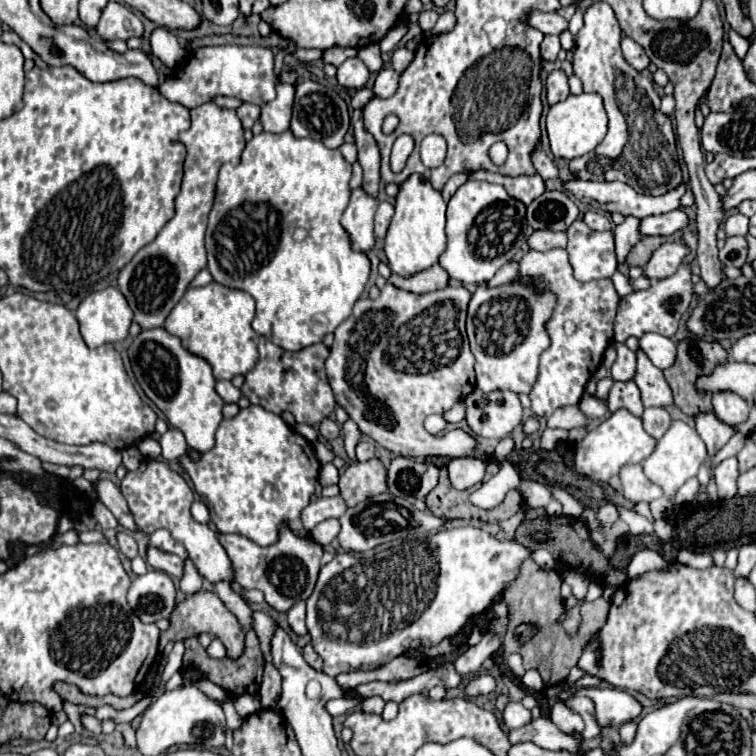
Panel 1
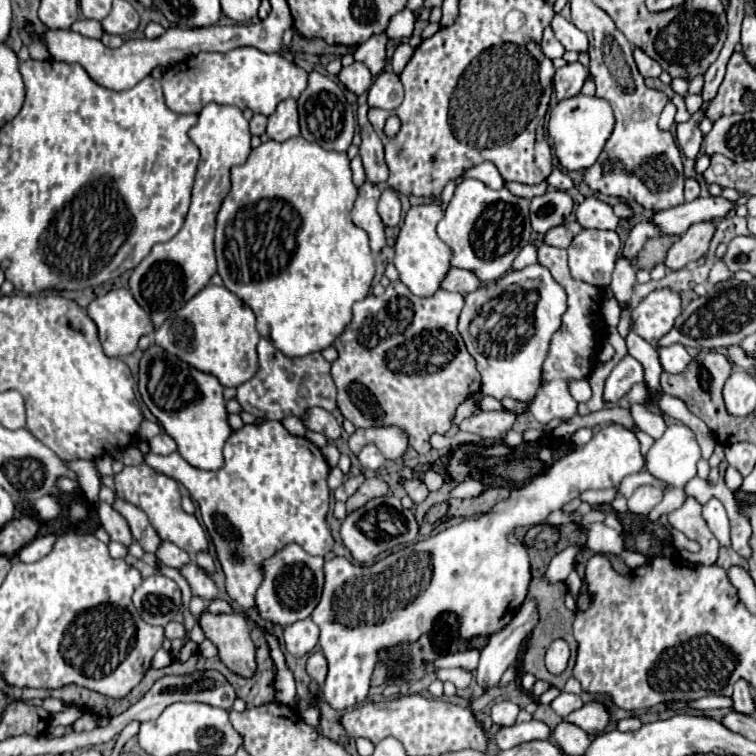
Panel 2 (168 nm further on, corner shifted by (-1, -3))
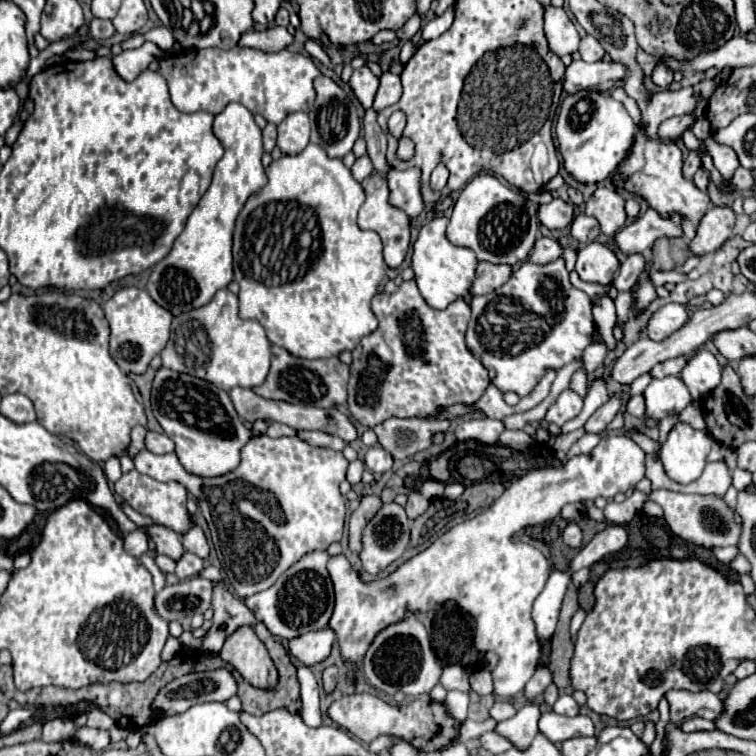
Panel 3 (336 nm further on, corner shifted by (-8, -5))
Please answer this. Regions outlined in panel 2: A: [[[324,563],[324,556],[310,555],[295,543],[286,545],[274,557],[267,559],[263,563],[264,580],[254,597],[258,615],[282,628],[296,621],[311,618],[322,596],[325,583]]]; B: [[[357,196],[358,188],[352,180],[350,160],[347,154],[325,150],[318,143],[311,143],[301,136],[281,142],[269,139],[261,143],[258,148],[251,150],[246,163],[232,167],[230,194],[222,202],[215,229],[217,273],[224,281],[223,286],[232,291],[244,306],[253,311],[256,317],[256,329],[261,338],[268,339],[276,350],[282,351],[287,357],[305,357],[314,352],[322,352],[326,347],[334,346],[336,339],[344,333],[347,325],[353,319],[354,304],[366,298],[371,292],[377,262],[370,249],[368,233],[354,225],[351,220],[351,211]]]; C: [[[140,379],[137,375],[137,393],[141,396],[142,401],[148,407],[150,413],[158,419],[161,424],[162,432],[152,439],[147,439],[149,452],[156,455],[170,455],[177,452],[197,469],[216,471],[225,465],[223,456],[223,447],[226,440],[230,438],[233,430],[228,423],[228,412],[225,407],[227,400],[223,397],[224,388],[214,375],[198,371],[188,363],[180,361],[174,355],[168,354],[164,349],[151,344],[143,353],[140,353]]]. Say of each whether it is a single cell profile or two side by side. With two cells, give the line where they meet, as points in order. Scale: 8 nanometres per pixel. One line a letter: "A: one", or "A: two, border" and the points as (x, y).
A: one
B: one
C: two, border (162, 431), (175, 443), (177, 451)

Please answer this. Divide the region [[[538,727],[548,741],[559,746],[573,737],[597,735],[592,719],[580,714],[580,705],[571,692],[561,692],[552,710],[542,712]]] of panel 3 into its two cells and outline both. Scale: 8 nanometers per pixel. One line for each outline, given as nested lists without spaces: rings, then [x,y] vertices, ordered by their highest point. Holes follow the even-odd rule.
[[[561,692],[555,704],[552,705],[554,713],[566,717],[575,717],[580,714],[580,705],[572,697],[571,692]]]
[[[553,710],[542,712],[539,719],[539,731],[548,741],[561,745],[573,737],[596,736],[595,725],[587,715],[579,714],[575,717],[566,717],[554,713]]]

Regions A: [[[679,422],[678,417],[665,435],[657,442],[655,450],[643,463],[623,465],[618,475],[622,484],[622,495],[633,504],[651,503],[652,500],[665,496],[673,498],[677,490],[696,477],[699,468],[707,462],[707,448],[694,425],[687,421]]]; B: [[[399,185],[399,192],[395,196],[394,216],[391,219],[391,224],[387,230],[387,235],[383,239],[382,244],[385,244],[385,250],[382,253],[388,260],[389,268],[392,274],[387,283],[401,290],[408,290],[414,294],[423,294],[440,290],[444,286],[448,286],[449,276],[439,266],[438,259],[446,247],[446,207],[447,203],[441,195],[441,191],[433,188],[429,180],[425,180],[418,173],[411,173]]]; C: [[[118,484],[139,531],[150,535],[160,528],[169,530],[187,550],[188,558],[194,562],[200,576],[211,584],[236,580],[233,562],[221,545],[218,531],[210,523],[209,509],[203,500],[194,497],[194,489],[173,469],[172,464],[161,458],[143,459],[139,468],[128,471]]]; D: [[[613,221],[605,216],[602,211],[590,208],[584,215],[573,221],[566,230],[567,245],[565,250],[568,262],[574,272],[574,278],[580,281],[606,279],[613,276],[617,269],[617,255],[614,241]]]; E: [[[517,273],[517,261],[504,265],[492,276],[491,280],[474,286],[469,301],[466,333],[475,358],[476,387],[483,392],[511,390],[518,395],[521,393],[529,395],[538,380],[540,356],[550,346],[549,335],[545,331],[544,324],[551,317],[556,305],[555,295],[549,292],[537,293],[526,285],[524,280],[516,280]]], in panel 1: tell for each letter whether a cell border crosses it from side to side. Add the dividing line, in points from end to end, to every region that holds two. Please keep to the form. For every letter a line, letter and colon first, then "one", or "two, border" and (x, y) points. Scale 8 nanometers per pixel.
A: two, border (642, 463), (641, 466), (644, 474), (664, 493)
B: two, border (437, 263), (435, 262), (410, 275), (392, 273)
C: two, border (196, 498), (190, 506), (190, 515), (201, 523), (210, 524)
D: two, border (581, 216), (582, 221), (588, 227), (595, 230), (610, 231)
E: two, border (515, 280), (513, 279), (496, 286), (485, 284)

